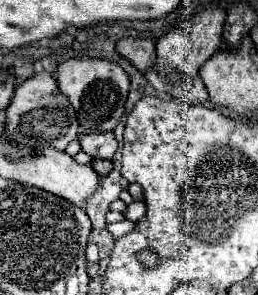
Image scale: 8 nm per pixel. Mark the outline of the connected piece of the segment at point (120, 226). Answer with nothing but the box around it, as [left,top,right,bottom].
[107,220,135,238]

